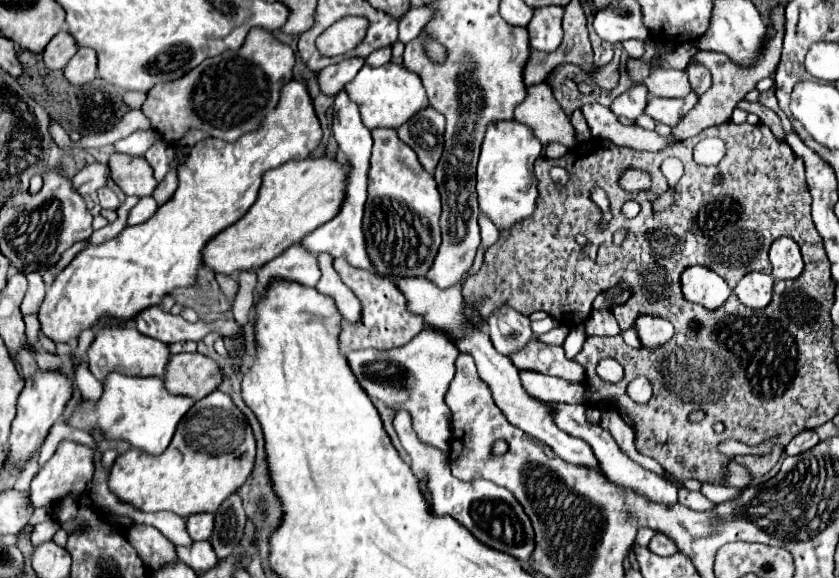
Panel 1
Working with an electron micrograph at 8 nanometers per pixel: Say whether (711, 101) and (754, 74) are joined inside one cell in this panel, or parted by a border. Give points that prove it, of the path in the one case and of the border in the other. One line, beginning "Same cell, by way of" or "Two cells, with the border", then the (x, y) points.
Same cell, by way of (732, 92)

